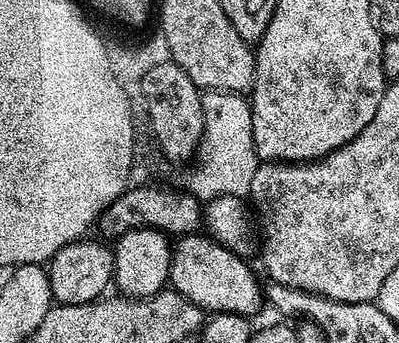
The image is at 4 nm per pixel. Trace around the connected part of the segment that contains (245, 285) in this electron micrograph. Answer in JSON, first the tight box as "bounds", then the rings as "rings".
{"bounds":[168,234,263,317],"rings":[[[208,234],[182,235],[172,245],[172,252],[168,281],[172,291],[199,306],[205,314],[226,312],[256,317],[261,300],[263,304],[263,284],[261,288],[256,274],[249,269],[250,261],[246,257],[237,256]]]}

